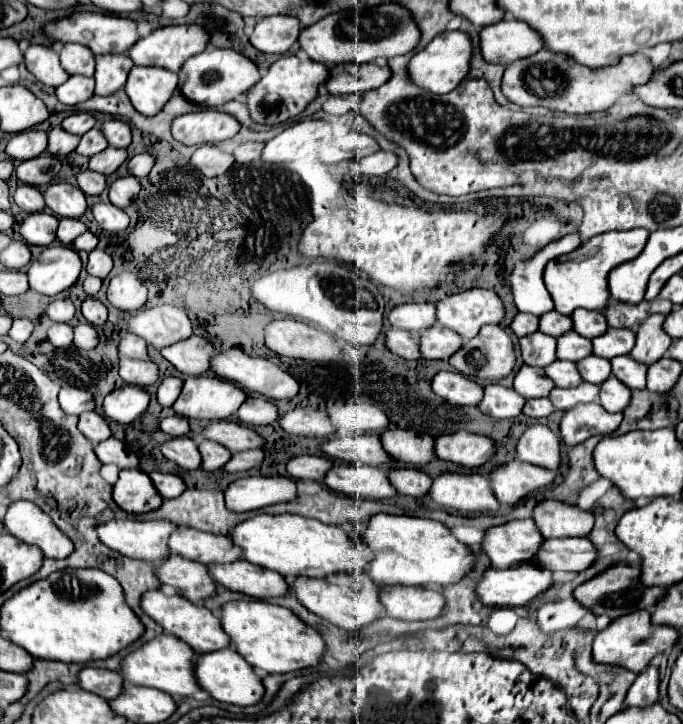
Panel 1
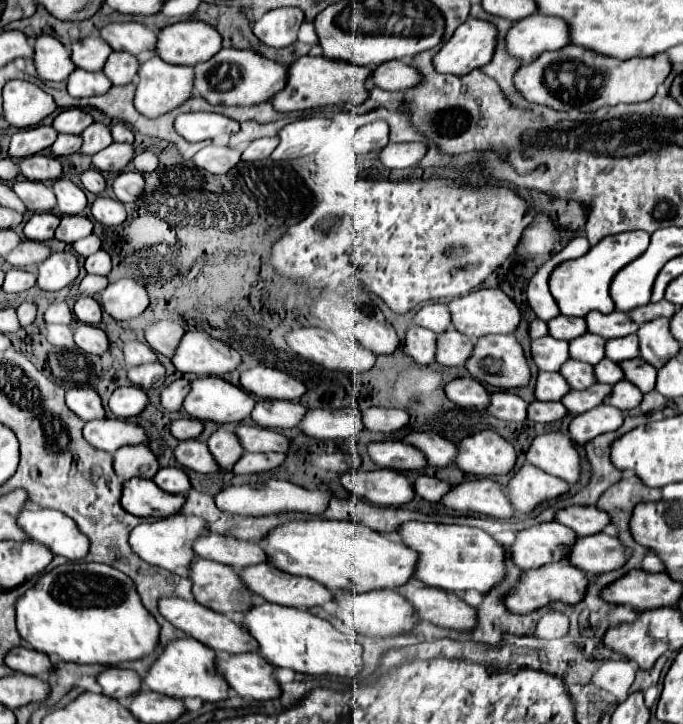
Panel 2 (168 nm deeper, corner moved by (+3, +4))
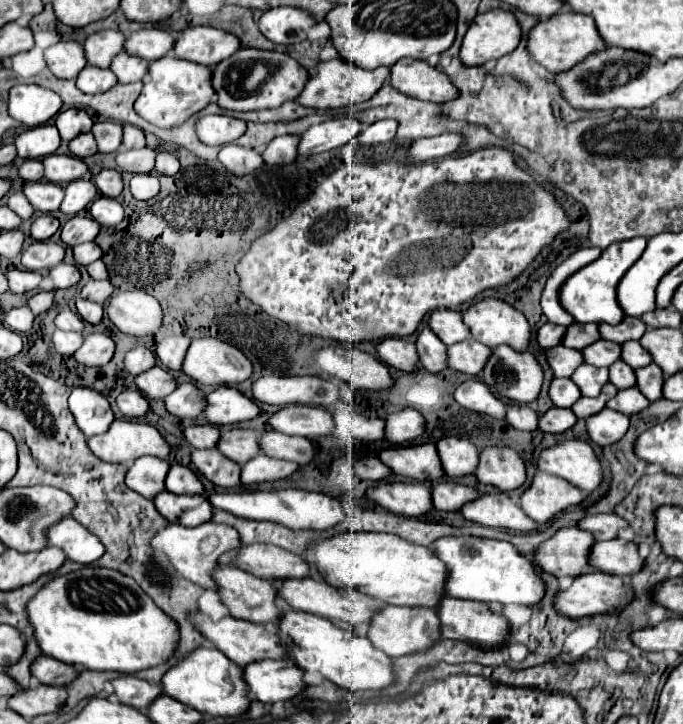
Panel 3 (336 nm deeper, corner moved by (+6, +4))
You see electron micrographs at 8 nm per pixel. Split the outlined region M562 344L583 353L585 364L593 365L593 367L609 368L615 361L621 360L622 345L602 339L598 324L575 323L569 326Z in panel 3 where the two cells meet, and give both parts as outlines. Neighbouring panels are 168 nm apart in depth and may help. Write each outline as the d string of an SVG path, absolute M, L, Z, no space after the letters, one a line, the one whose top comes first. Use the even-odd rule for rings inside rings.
M575 323L568 327L562 344L580 352L600 340L602 337L598 324Z
M602 339L581 350L580 353L583 353L585 364L597 368L609 368L615 361L621 360L622 345Z

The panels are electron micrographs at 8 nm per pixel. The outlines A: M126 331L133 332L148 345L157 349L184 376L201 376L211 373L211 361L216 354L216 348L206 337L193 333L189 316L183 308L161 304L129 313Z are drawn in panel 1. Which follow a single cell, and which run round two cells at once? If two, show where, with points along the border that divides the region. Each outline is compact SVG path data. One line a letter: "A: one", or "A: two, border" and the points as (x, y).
A: two, border (194, 334), (168, 344), (159, 351)

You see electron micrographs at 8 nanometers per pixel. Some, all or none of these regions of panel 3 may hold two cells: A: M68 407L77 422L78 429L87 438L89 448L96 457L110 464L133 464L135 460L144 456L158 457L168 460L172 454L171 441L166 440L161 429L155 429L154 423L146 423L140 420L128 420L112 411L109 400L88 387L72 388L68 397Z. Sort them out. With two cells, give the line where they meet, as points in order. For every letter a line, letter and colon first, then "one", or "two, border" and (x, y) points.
A: two, border (118, 416), (106, 431), (87, 438)

